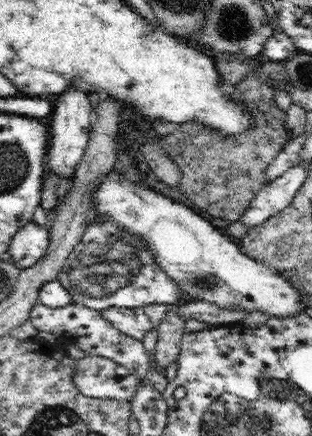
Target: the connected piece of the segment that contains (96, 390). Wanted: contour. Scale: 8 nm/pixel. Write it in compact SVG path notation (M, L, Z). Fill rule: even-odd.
M89 355L75 361L77 361L77 367L73 383L83 396L131 401L141 386L135 375L111 359Z

